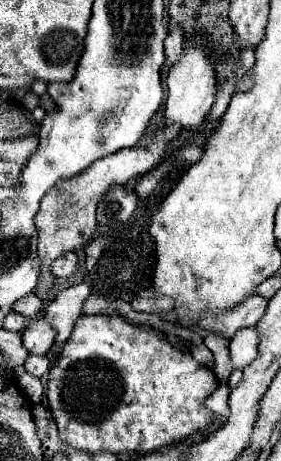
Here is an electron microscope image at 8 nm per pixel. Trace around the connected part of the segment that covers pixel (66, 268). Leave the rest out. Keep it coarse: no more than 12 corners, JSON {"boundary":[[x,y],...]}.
{"boundary":[[66,251],[50,265],[54,277],[70,277],[78,267],[74,251]]}

